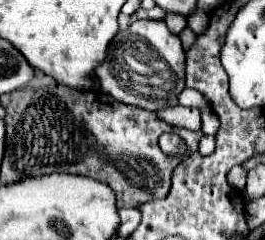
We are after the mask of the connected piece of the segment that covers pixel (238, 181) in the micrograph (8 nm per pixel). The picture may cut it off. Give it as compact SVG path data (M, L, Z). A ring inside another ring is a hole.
M241 165L234 166L227 174L227 181L229 185L235 190L241 191L246 185L247 170Z

